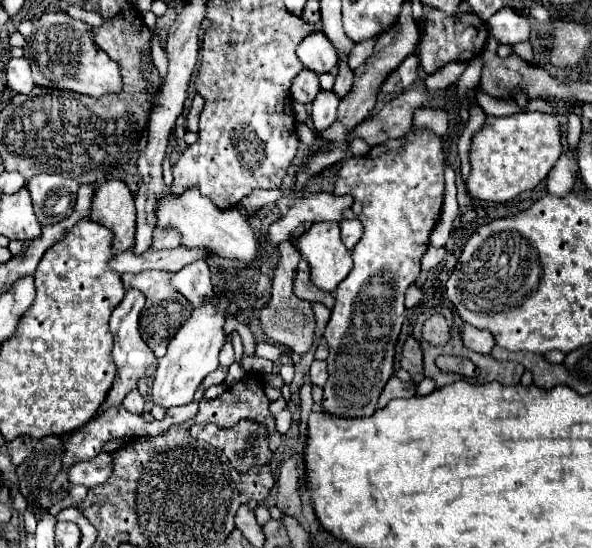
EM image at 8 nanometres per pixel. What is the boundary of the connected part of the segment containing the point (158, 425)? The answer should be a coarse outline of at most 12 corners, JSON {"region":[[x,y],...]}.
{"region":[[198,403],[144,421],[122,405],[64,437],[64,471],[50,491],[68,489],[68,467],[96,457],[122,437],[160,435],[192,419]]}

